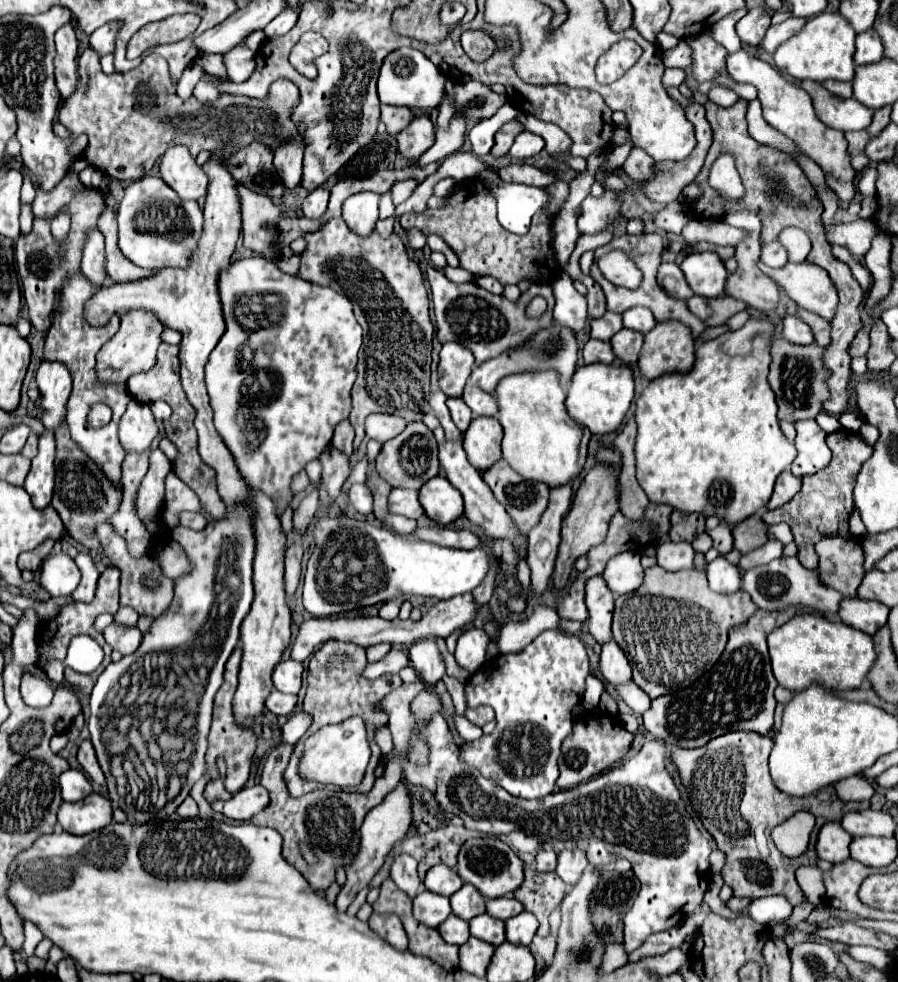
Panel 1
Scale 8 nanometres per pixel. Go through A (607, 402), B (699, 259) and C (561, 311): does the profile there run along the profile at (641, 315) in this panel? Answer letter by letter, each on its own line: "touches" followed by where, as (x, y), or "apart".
A: apart
B: apart
C: apart

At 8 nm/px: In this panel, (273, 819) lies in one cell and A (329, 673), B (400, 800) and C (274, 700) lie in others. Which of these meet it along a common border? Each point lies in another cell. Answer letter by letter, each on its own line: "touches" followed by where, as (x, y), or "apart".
A: touches (364, 792)
B: touches (364, 819)
C: apart

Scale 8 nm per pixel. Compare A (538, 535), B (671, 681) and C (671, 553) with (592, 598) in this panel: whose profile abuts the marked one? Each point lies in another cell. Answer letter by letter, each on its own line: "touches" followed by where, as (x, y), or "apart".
A: apart
B: touches (612, 617)
C: apart

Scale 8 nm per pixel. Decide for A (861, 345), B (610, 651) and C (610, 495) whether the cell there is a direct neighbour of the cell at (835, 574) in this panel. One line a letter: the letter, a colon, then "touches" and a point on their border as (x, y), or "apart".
A: apart
B: apart
C: apart

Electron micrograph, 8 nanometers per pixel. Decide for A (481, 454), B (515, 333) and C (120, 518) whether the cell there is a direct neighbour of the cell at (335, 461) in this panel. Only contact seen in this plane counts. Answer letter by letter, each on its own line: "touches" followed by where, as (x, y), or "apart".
A: apart
B: apart
C: apart

